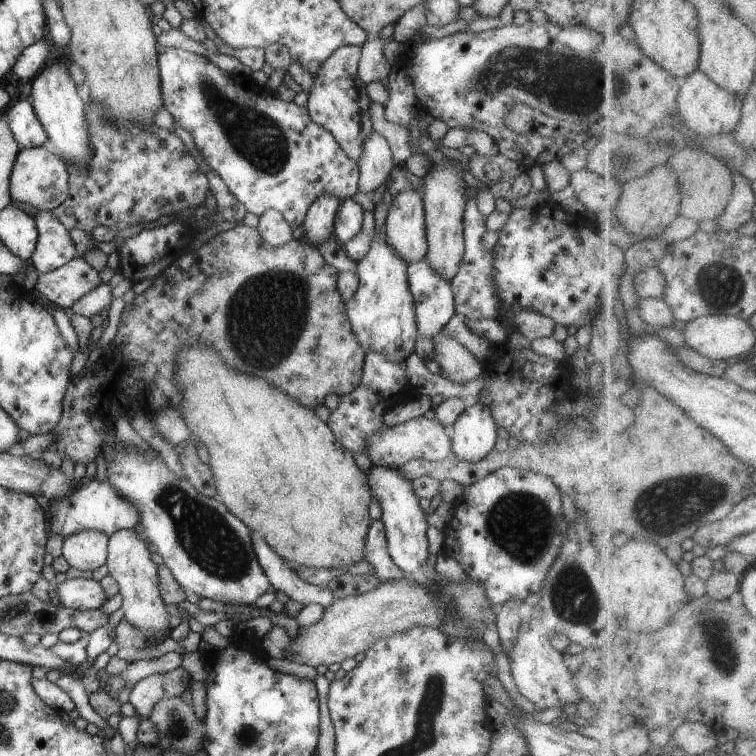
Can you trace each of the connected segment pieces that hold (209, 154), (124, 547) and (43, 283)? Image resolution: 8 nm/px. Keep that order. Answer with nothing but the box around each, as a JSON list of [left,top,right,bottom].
[[158,47,359,229],[107,529,171,646],[35,258,100,309]]

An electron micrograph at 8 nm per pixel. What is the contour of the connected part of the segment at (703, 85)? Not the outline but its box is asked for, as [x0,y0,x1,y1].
[679,68,745,137]

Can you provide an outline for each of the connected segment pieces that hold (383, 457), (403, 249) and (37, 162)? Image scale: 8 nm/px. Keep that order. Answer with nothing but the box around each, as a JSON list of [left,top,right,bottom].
[[367,415,451,468],[383,191,427,265],[9,146,69,211]]

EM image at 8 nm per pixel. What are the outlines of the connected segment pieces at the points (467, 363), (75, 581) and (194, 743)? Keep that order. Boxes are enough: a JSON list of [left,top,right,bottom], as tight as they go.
[[432,332,483,385],[55,577,109,611],[149,697,204,755]]

